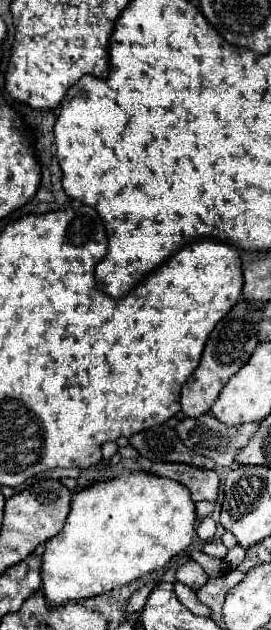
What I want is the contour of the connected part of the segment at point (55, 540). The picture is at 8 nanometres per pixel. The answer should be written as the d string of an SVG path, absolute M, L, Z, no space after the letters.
M122 469L114 479L74 493L64 529L46 543L42 555L42 591L50 603L64 603L132 583L184 551L196 533L194 523L196 503L186 485L148 471Z

